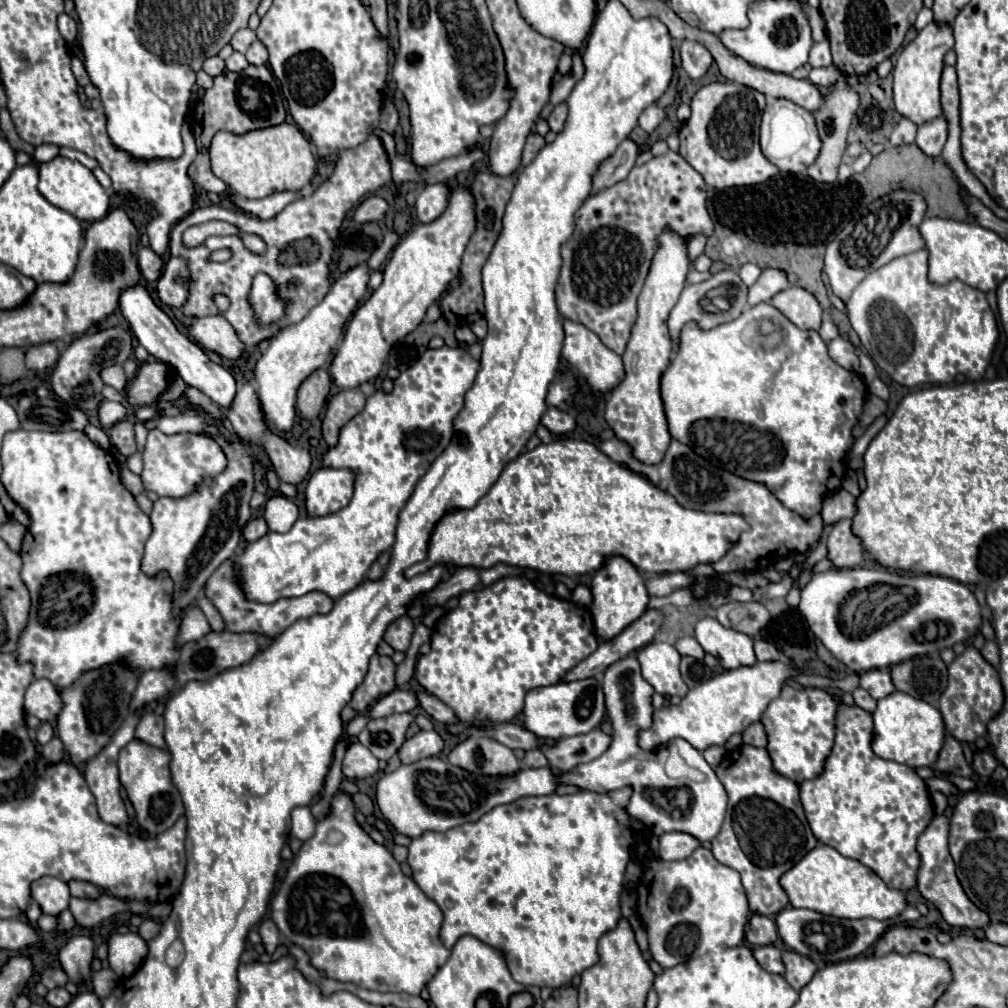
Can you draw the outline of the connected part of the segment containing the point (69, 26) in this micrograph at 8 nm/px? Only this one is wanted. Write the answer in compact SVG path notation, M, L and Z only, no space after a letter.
M60 14L58 16L58 30L60 30L60 34L62 34L62 38L66 42L72 42L76 38L76 34L78 34L76 22L68 14Z

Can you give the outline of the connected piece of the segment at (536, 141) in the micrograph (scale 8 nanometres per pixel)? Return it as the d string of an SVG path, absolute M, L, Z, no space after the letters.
M532 132L526 140L526 146L524 146L524 154L522 154L522 166L530 164L530 160L538 154L538 150L544 146L544 138L538 134L538 132Z

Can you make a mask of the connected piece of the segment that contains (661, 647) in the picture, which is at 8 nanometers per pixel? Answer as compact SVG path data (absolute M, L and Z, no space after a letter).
M650 642L638 650L638 660L642 664L642 676L656 692L664 696L684 696L688 692L680 676L680 654L672 644Z

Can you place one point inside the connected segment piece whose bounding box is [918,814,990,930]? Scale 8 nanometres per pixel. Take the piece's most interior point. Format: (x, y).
(937, 882)

